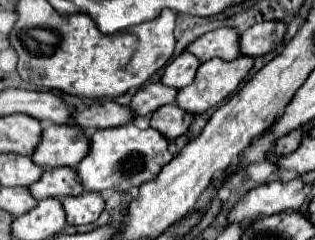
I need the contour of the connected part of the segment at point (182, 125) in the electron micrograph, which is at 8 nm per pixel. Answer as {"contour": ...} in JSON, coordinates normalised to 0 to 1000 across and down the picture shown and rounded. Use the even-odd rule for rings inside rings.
{"contour":[[[546,429],[546,438],[508,446],[483,471],[476,521],[489,538],[502,538],[508,554],[521,554],[533,579],[552,579],[597,546],[610,496],[616,496],[616,479],[603,479],[597,463],[578,463],[559,429]]]}

